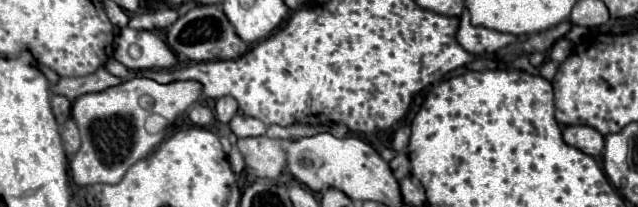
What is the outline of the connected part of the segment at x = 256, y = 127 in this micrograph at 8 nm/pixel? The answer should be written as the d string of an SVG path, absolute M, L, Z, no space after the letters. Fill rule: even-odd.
M237 114L231 118L229 122L229 130L237 136L237 138L249 138L249 136L263 136L267 126L257 120L257 118L251 118L251 116L243 116L243 114Z

